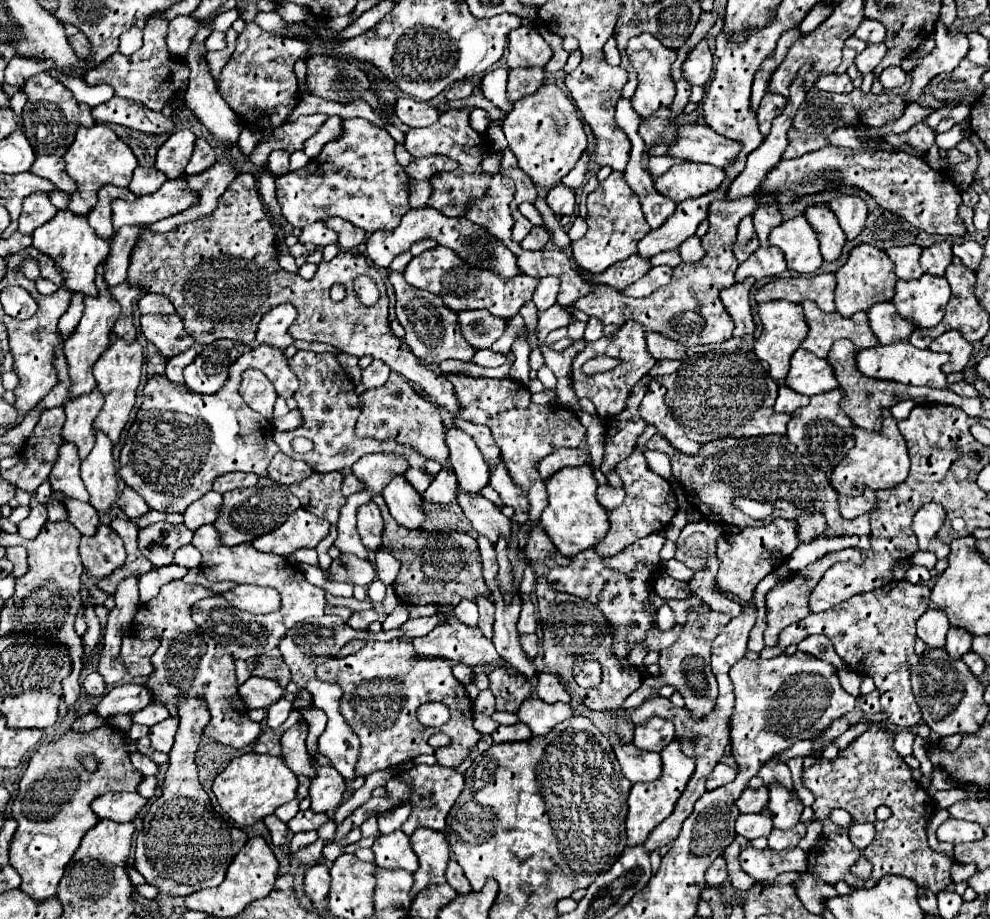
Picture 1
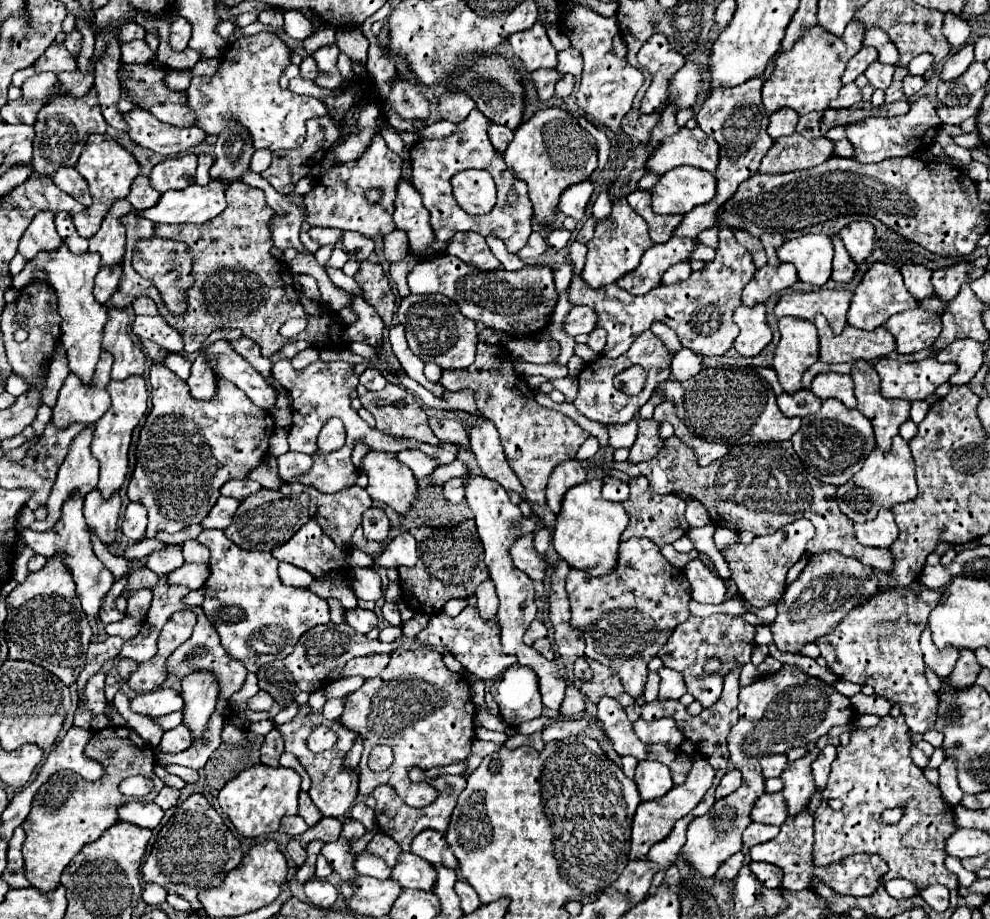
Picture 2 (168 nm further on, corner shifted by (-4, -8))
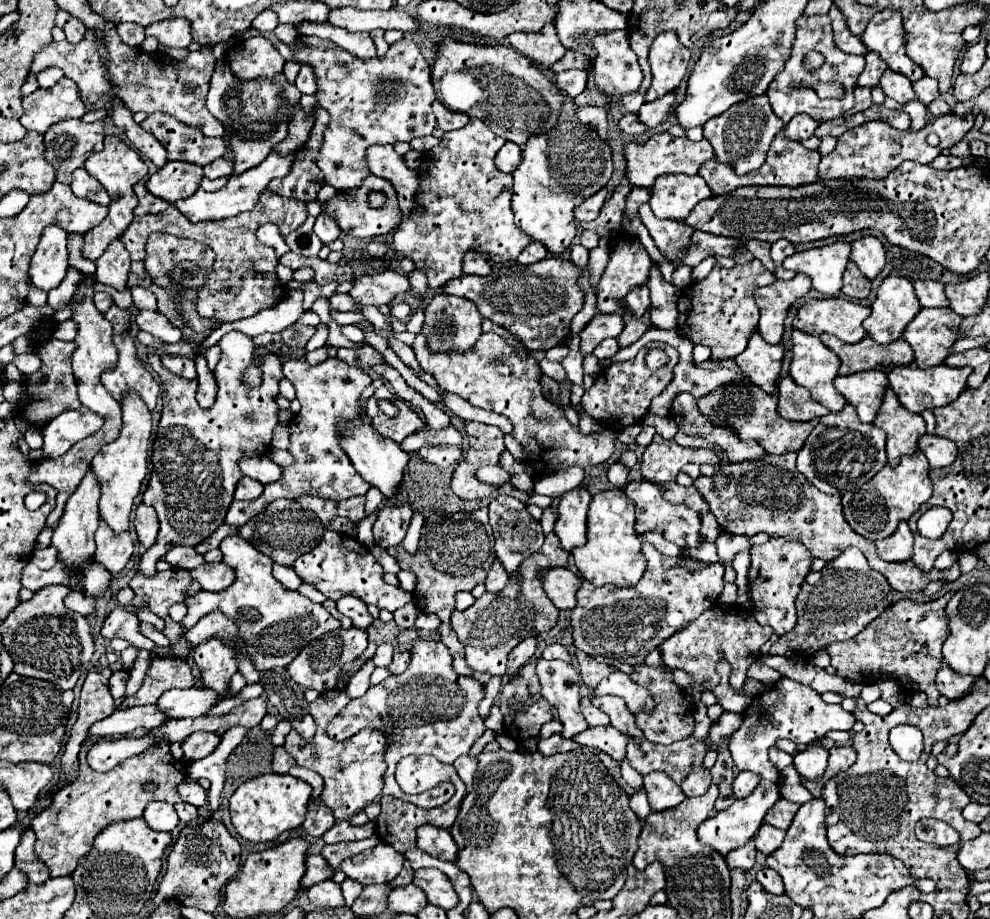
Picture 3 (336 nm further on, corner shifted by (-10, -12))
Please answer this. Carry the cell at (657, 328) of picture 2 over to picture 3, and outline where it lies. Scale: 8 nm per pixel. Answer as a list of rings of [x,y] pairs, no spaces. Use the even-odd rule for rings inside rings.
[[[653,265],[649,271],[647,287],[651,291],[649,317],[651,317],[653,325],[657,325],[659,329],[677,327],[677,315],[679,315],[677,313],[677,299],[679,299],[681,291],[663,279],[657,265]]]

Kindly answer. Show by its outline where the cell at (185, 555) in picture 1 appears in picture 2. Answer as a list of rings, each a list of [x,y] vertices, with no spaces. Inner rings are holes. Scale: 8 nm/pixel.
[[[185,541],[183,543],[183,559],[185,559],[185,563],[207,563],[209,549],[205,545],[199,545],[199,541]]]

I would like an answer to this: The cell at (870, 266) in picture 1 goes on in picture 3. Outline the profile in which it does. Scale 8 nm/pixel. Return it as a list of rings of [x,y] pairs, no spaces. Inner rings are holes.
[[[887,277],[877,291],[871,315],[863,321],[863,325],[869,337],[887,345],[901,339],[903,331],[919,311],[921,305],[915,297],[913,283],[905,277]]]

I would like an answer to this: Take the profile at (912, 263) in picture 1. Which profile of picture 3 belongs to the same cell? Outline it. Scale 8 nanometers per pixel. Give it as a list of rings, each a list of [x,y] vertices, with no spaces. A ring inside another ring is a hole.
[[[917,281],[915,293],[921,307],[949,307],[949,299],[945,297],[945,285],[939,281]]]

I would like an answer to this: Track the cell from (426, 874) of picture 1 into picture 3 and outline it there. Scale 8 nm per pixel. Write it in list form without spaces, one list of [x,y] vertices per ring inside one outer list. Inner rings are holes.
[[[421,825],[417,829],[417,847],[433,857],[441,857],[443,861],[455,861],[457,857],[457,845],[449,829],[435,825]]]

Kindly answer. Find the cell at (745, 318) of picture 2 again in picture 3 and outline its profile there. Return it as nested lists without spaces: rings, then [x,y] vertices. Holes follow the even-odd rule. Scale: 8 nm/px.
[[[755,331],[747,349],[735,357],[735,363],[753,385],[773,395],[777,391],[783,353],[783,345],[765,345],[763,337]]]

